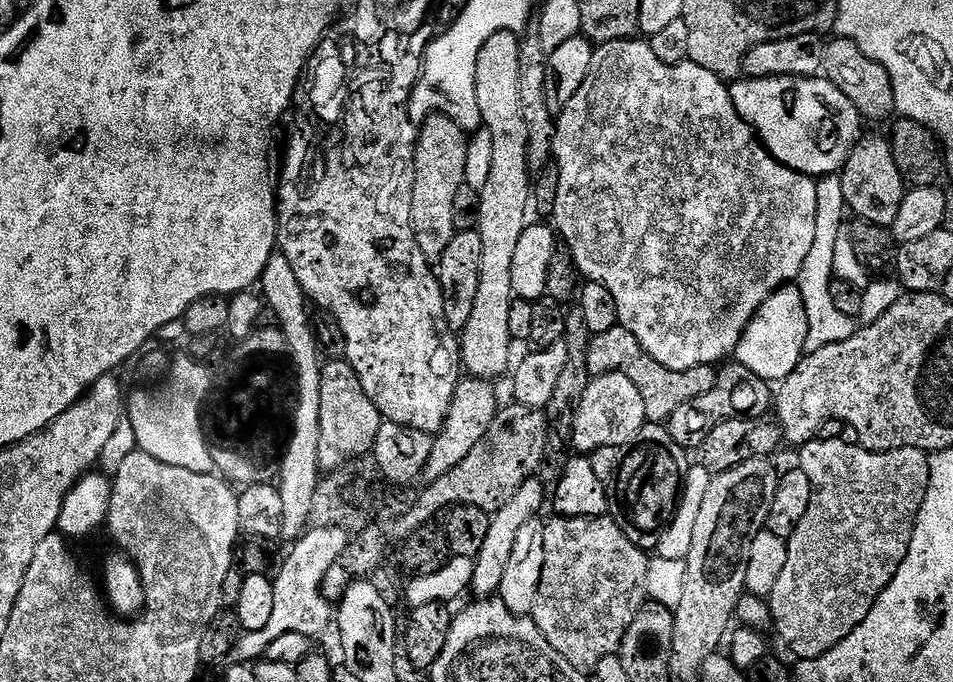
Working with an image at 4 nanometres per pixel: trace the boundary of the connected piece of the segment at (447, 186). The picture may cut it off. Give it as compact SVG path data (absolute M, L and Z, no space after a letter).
M433 114L419 125L419 136L416 146L416 177L414 178L413 218L412 229L416 232L416 241L422 254L429 262L439 261L440 255L450 246L456 237L456 199L460 196L460 188L465 187L464 175L466 174L466 156L468 154L469 133L458 126L449 116Z

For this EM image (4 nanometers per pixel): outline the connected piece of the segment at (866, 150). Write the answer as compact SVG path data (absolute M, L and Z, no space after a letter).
M861 135L839 177L847 211L853 217L883 228L888 228L894 222L894 218L898 218L906 185L898 170L898 162L894 162L891 139L884 137L883 140L880 136Z

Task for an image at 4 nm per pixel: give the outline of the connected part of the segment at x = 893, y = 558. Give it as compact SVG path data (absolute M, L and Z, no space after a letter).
M844 438L830 442L815 439L799 449L798 467L804 471L806 478L810 478L812 487L810 510L806 510L806 518L802 518L802 522L798 522L798 530L794 530L794 534L787 540L786 567L783 568L778 583L774 585L772 595L767 597L768 606L772 610L774 632L780 635L781 642L796 655L797 661L817 660L819 656L826 654L834 646L838 646L838 642L845 640L858 625L864 623L866 614L870 614L873 602L880 597L882 590L886 590L886 586L890 586L894 574L898 574L898 566L902 566L902 562L910 550L910 538L916 525L916 516L926 498L926 490L930 482L929 453L927 452L920 452L916 448L899 448L893 452L871 452L861 448L859 443L847 444L847 442L848 440Z

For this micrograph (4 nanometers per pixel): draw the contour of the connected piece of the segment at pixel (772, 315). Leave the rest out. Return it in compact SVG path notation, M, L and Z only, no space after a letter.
M799 287L779 288L773 296L766 298L766 302L762 302L758 314L754 314L750 326L746 326L734 353L735 363L746 366L757 380L782 382L806 355L807 329L806 302L802 302Z

